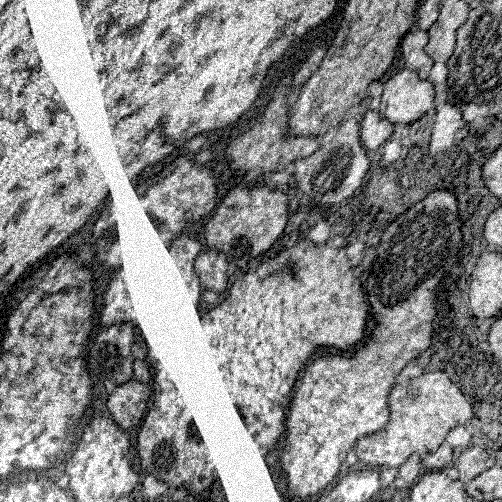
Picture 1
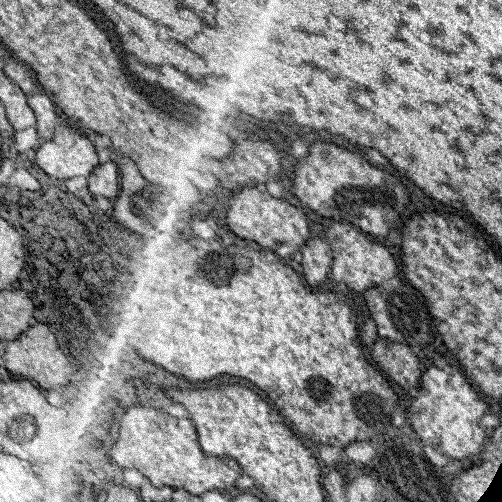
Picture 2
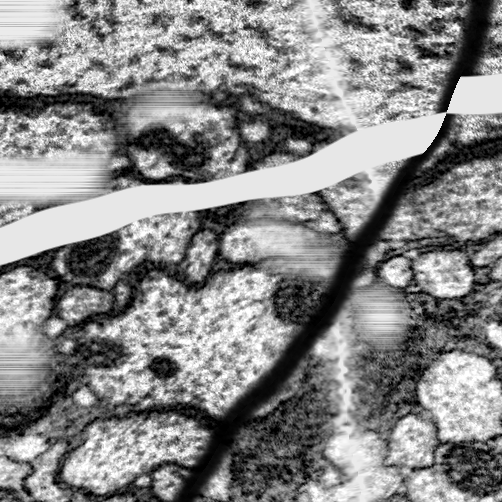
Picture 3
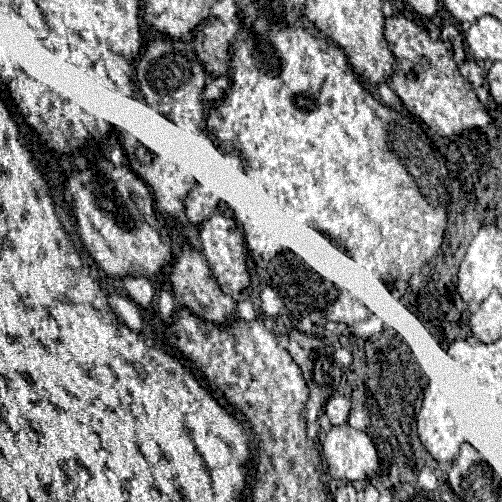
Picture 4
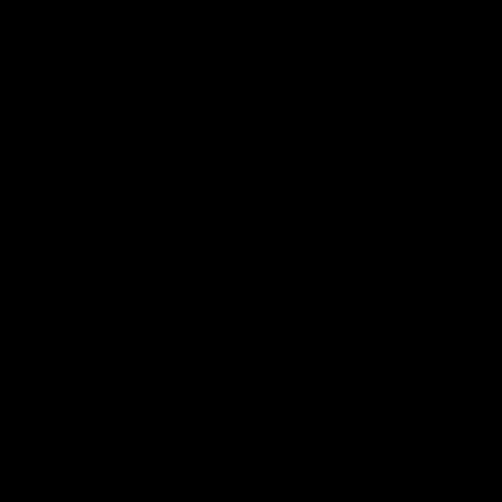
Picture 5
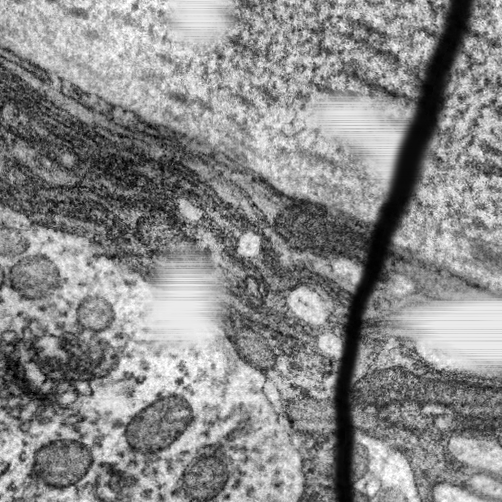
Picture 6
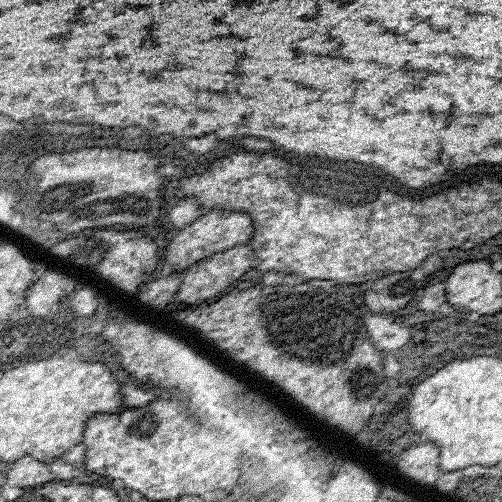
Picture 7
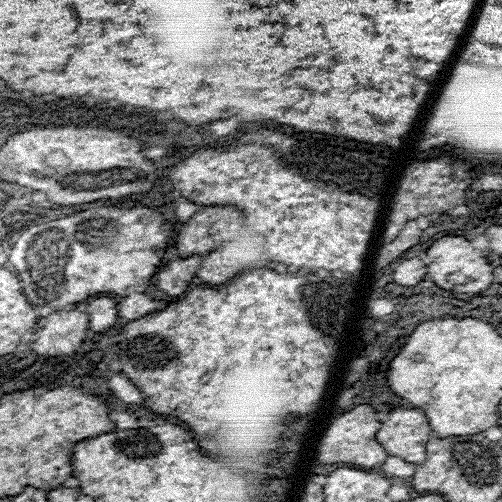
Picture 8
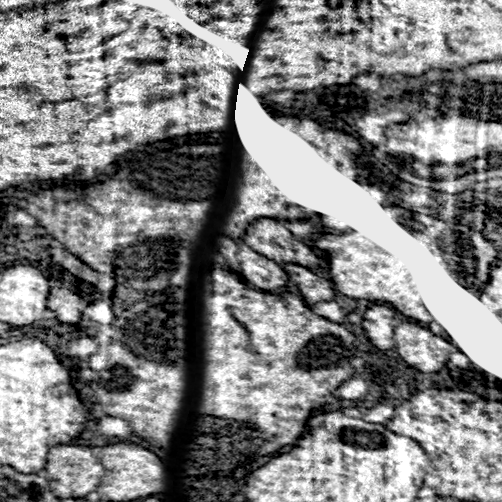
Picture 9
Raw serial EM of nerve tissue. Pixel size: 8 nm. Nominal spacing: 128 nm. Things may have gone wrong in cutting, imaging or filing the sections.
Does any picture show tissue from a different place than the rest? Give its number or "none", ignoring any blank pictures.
6

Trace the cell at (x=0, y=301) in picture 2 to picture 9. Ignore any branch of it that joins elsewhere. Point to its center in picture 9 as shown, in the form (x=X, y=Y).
(x=74, y=472)

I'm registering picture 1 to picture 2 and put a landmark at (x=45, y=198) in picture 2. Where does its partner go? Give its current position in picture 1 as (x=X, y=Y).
(x=443, y=133)

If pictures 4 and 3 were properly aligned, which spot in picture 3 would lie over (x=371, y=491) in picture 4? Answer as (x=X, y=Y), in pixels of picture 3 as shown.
(x=493, y=282)

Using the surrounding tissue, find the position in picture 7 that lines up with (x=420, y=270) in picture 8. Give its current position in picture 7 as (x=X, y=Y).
(x=443, y=298)

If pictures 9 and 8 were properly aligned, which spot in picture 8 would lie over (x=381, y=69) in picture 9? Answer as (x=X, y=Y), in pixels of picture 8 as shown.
(x=129, y=93)

